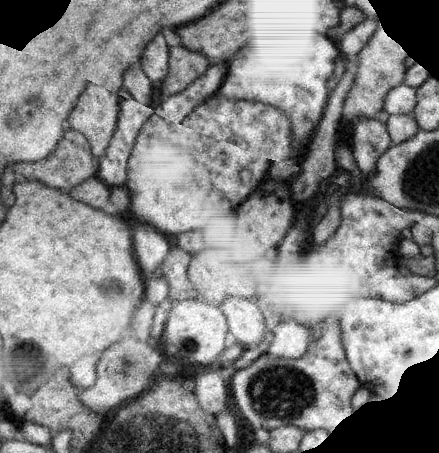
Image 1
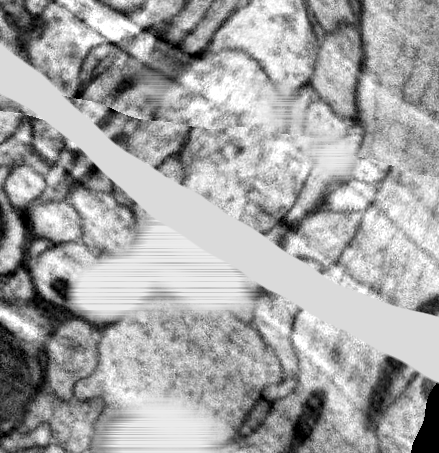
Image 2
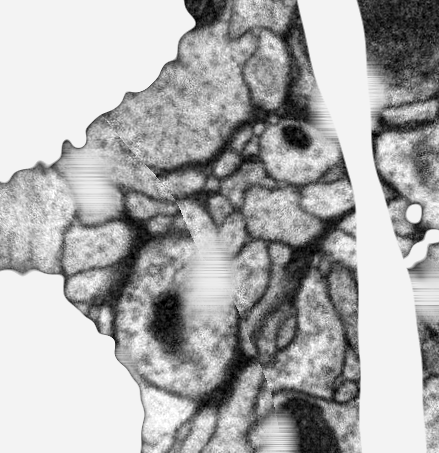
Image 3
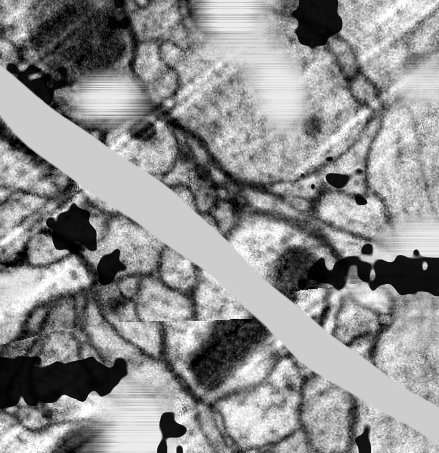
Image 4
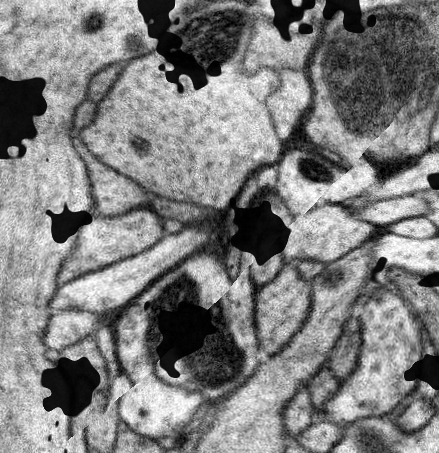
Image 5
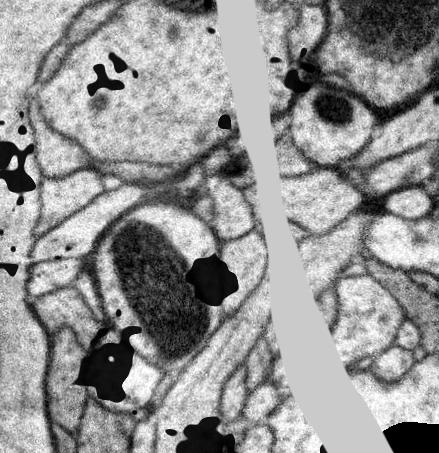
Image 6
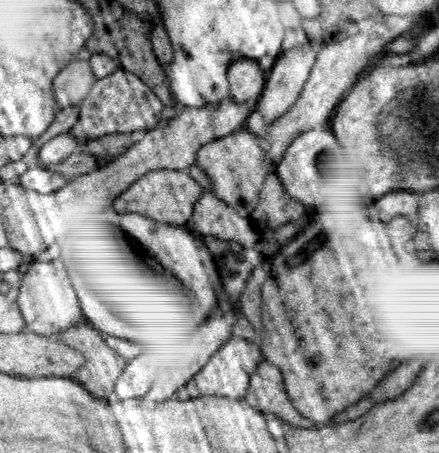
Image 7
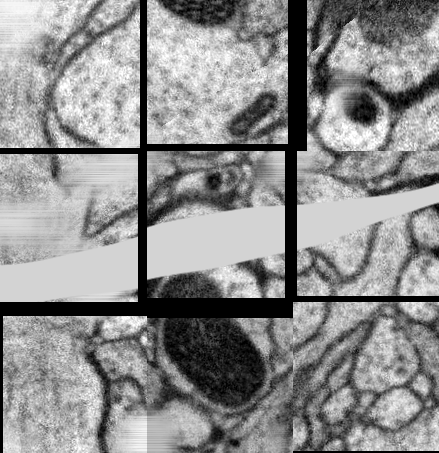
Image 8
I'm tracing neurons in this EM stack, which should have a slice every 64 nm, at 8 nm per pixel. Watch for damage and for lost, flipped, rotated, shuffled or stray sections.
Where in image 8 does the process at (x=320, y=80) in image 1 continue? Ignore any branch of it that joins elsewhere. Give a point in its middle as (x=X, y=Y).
(x=180, y=423)

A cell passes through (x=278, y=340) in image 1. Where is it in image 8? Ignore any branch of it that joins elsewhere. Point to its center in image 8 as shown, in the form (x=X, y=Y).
(x=429, y=227)

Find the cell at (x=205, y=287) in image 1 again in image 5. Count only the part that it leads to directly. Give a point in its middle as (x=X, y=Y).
(x=324, y=232)

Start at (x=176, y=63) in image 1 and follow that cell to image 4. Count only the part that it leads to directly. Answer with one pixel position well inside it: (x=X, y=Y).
(x=352, y=319)

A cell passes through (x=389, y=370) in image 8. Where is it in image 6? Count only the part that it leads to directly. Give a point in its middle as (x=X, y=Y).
(x=368, y=323)

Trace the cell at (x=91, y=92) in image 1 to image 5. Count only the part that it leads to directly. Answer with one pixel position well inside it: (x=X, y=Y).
(x=112, y=240)

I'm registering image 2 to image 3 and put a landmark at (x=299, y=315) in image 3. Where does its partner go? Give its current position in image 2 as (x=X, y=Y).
(x=79, y=72)

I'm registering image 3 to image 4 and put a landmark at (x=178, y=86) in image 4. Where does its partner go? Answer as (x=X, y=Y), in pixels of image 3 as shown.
(x=243, y=82)

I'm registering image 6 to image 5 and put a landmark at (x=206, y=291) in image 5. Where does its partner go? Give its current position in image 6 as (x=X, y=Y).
(x=173, y=230)

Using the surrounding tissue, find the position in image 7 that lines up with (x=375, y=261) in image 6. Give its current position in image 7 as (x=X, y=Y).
(x=181, y=102)

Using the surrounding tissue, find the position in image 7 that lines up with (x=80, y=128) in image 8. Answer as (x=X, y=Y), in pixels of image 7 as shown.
(x=295, y=394)

